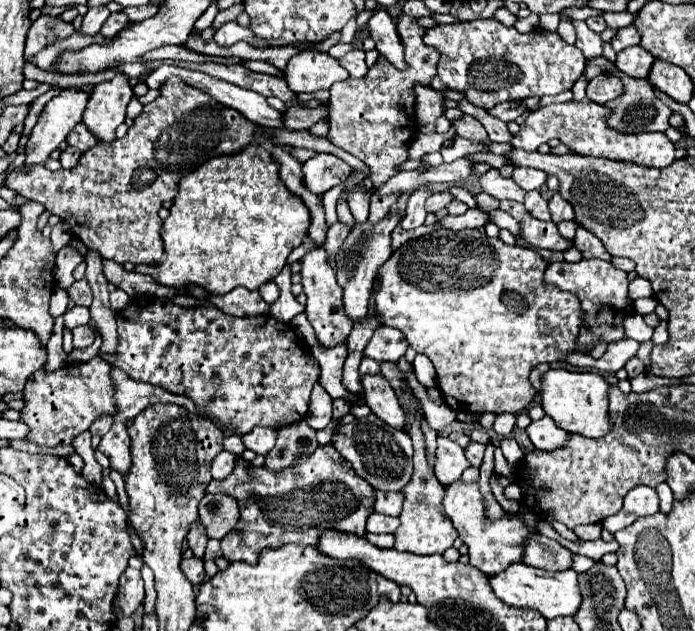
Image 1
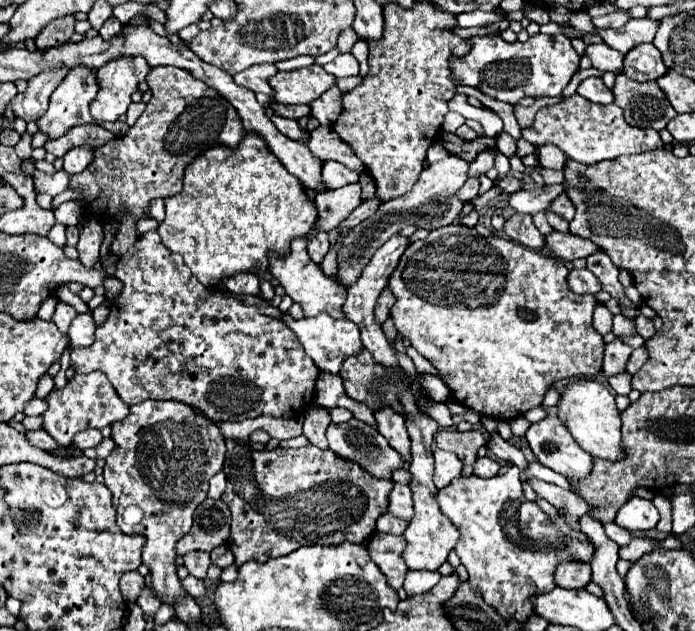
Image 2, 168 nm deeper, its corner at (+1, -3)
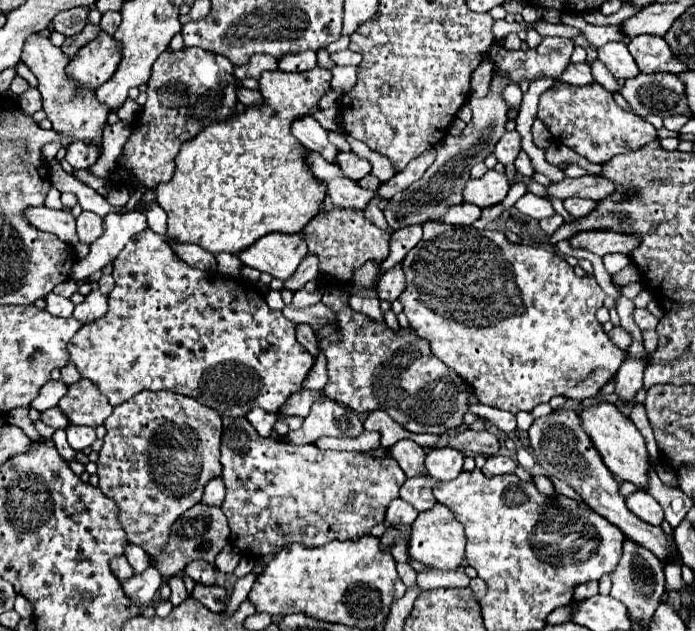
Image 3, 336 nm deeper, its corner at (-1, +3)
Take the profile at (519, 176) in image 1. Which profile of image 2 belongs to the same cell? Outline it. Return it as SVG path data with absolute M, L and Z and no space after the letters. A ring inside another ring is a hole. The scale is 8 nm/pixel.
M505 176L505 178L499 178L499 180L495 182L495 186L497 186L503 194L513 194L513 192L517 192L517 190L521 188L521 180L517 180L517 178L513 178L513 176Z

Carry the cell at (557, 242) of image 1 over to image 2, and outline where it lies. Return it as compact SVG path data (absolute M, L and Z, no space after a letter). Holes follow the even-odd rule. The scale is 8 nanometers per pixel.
M551 232L547 236L547 248L561 260L575 260L575 258L587 258L595 252L603 252L597 244L591 240L583 240L581 236L573 234L561 234L561 232Z

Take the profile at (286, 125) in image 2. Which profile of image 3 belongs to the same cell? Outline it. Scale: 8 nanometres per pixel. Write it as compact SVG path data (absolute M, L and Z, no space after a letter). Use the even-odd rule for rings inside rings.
M303 116L293 120L291 124L291 134L309 150L317 150L323 158L327 158L329 162L335 162L337 156L337 148L327 140L327 132L321 128L321 124L313 118L313 116Z

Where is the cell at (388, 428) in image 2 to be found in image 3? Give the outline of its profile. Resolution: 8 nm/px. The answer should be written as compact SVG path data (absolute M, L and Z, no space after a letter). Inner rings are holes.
M403 438L403 440L395 442L395 444L389 448L389 454L397 460L397 464L401 466L401 470L405 472L407 478L425 474L425 466L423 466L425 450L423 450L417 442L413 442L413 440L409 440L409 438Z

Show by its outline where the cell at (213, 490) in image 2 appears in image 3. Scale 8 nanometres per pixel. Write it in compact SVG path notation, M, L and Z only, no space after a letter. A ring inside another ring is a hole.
M217 476L205 486L205 494L203 494L201 502L209 504L209 506L221 506L223 500L225 500L225 484L223 484L223 478Z

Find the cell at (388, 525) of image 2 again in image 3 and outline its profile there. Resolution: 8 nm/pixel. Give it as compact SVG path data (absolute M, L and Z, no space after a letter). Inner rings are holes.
M401 498L393 500L387 508L387 522L393 524L393 526L399 526L399 524L413 524L415 518L417 518L417 510L413 510L413 506L409 506L407 502L403 502Z

